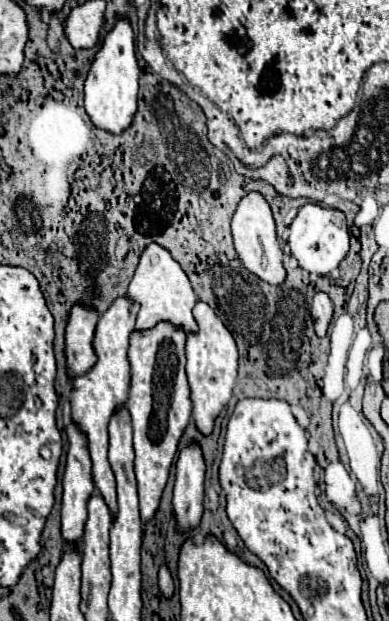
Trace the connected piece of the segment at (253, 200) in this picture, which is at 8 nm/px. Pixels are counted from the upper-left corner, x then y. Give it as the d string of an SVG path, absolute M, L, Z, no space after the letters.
M250 191L240 199L238 209L232 217L232 237L236 253L248 271L252 271L270 285L281 285L284 282L286 271L283 266L282 251L276 239L272 209L258 191Z

